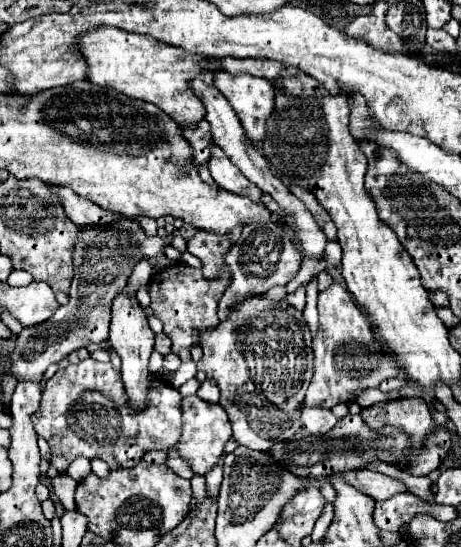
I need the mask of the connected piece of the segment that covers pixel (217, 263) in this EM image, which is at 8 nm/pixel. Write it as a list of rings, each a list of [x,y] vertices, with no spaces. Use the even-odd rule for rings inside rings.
[[[237,225],[229,235],[211,235],[209,231],[197,231],[189,241],[187,241],[187,251],[203,261],[203,275],[207,279],[213,279],[217,271],[221,269],[223,253],[239,239],[241,225]]]

